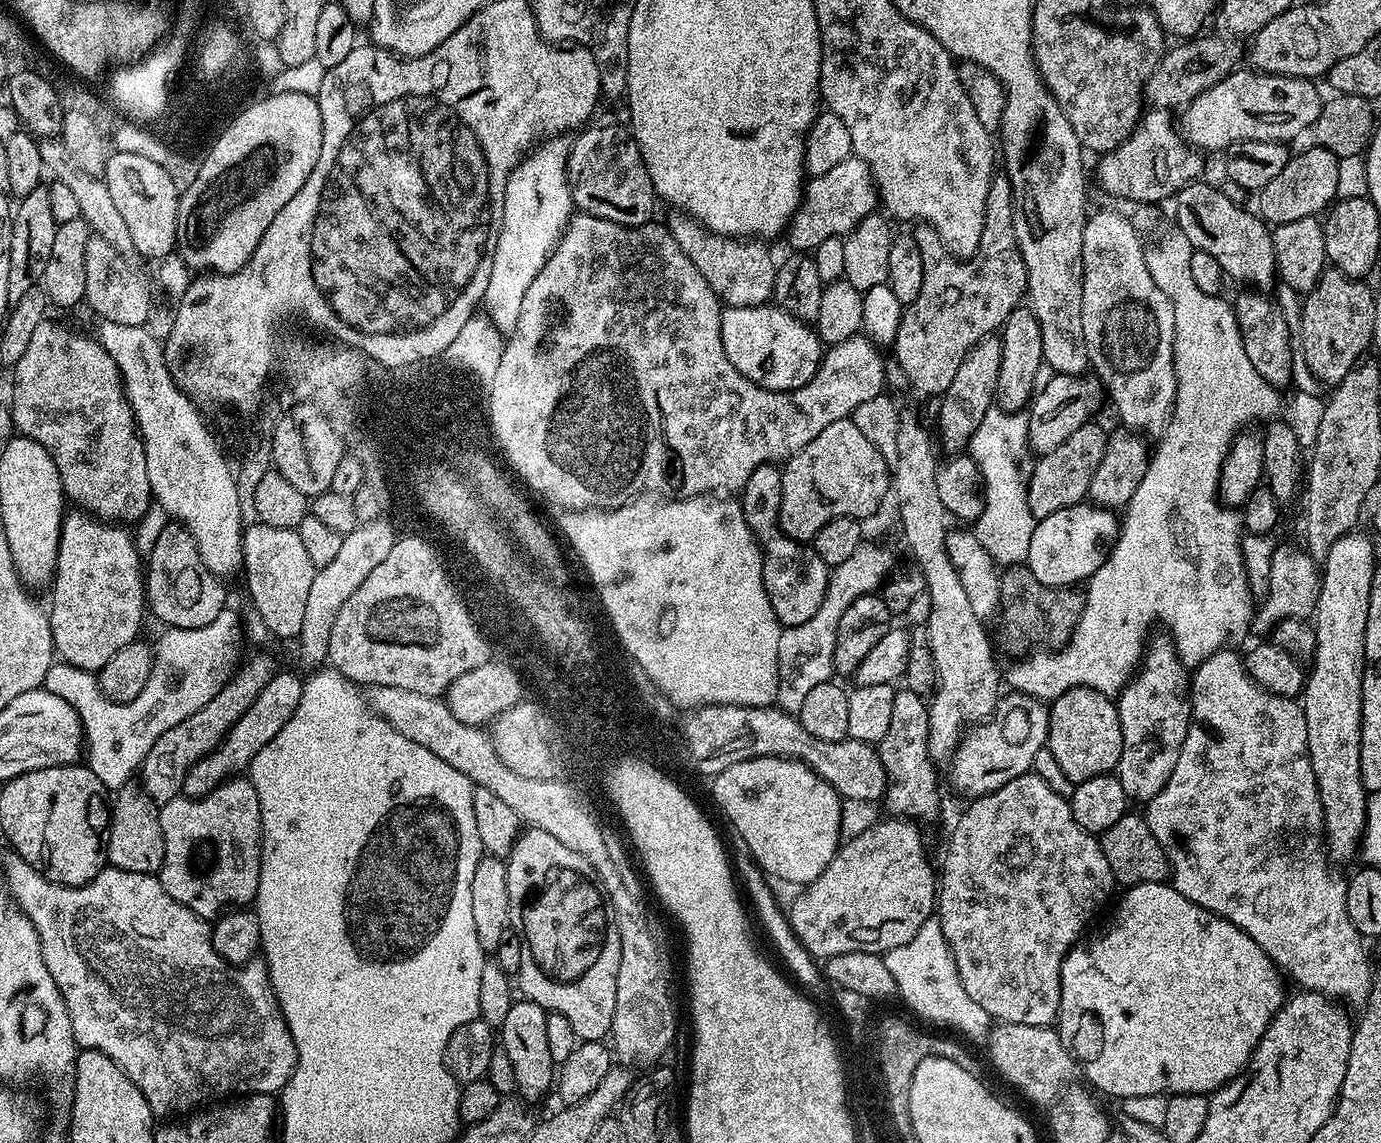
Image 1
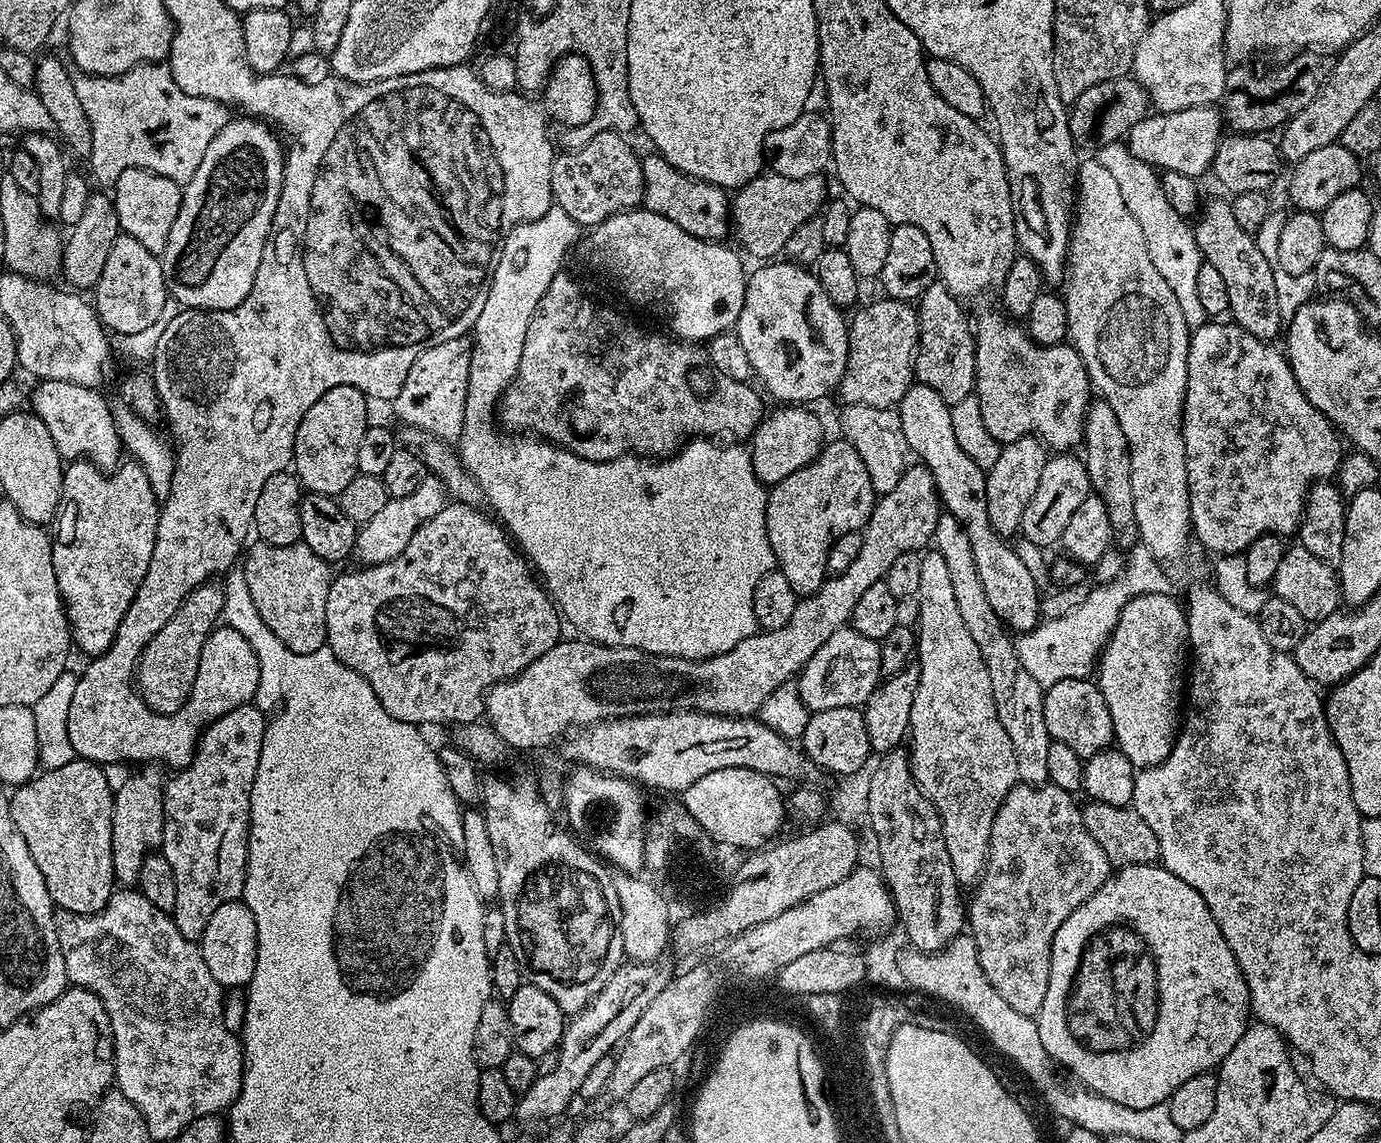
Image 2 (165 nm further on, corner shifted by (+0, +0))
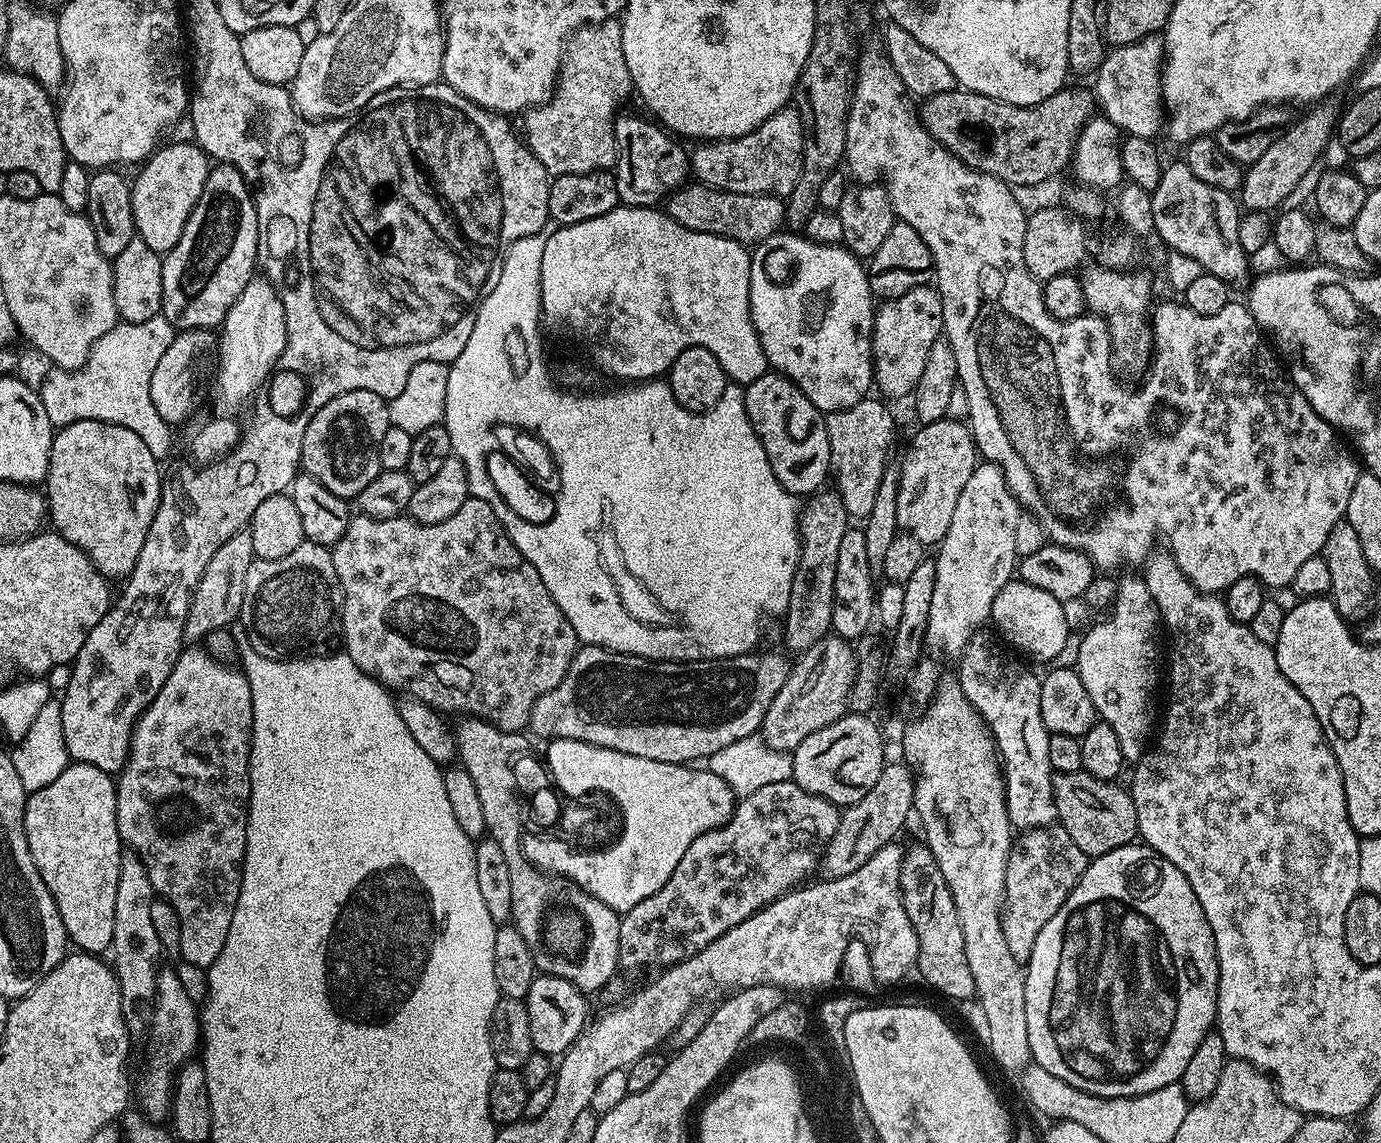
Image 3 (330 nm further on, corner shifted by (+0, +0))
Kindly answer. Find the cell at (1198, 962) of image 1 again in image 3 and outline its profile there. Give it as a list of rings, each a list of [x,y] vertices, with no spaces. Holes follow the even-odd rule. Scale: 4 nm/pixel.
[[[1133,842],[1118,850],[1110,850],[1110,854],[1097,856],[1089,863],[1066,902],[1062,902],[1058,914],[1054,914],[1054,918],[1042,926],[1038,938],[1034,938],[1034,950],[1026,961],[1026,1034],[1032,1060],[1042,1066],[1042,1070],[1050,1070],[1054,1078],[1062,1078],[1062,1082],[1095,1096],[1141,1096],[1162,1090],[1162,1086],[1179,1081],[1194,1050],[1198,1050],[1198,1042],[1213,1031],[1218,1006],[1219,973],[1216,939],[1210,930],[1210,922],[1206,922],[1206,914],[1202,914],[1202,902],[1198,902],[1198,894],[1194,894],[1186,874],[1182,874],[1174,862],[1158,855],[1143,842]],[[1148,924],[1153,924],[1156,932],[1148,932]]]

